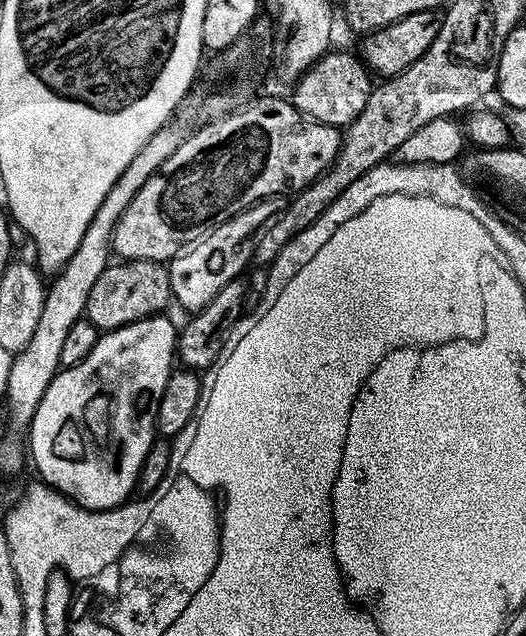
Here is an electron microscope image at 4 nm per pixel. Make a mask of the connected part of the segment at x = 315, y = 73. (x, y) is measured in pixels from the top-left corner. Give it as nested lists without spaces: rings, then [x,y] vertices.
[[[329,50],[300,75],[290,99],[294,107],[310,120],[317,120],[320,124],[347,126],[354,122],[354,118],[358,118],[358,114],[362,114],[366,98],[370,98],[372,93],[374,80],[359,55],[351,56],[348,52],[336,51]]]

